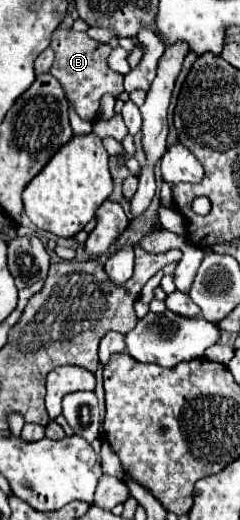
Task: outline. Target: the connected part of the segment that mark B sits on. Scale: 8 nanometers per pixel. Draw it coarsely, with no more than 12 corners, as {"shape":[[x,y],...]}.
{"shape":[[58,28],[50,74],[82,120],[124,76],[108,68],[108,44]]}

